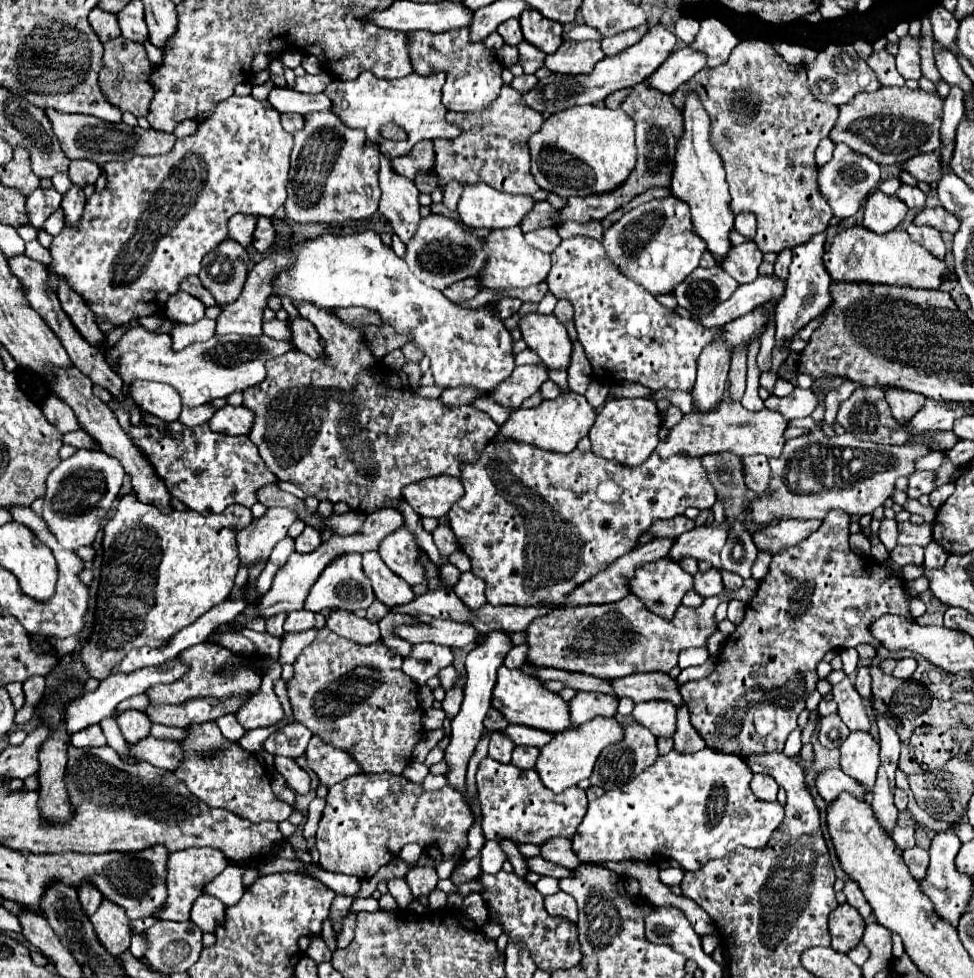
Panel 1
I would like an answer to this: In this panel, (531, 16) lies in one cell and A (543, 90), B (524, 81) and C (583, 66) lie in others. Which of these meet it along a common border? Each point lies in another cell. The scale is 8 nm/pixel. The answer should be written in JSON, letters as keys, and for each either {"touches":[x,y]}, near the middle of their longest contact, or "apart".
{"A":"apart","B":"apart","C":{"touches":[555,49]}}

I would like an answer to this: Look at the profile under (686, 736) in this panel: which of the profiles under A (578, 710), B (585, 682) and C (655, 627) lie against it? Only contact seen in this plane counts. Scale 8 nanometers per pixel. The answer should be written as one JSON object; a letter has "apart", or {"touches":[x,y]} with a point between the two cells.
{"A":"apart","B":"apart","C":"apart"}

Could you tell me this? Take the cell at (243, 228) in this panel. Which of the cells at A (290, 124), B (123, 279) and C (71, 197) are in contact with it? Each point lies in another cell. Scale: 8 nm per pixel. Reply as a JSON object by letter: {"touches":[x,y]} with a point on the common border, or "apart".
{"A":"apart","B":{"touches":[236,214]},"C":"apart"}

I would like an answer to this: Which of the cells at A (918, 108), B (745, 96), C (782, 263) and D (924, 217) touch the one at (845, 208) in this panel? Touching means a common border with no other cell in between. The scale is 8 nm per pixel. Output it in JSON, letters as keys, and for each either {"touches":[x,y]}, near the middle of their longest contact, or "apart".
{"A":{"touches":[859,152]},"B":{"touches":[821,193]},"C":"apart","D":"apart"}

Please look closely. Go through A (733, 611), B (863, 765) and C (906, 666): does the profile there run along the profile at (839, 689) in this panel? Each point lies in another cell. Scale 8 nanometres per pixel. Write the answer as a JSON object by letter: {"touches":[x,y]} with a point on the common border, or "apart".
{"A":"apart","B":{"touches":[859,731]},"C":"apart"}

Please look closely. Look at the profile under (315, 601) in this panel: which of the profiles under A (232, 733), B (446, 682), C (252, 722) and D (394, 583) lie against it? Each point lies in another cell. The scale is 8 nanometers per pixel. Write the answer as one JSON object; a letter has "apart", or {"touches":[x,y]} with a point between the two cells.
{"A":"apart","B":"apart","C":"apart","D":{"touches":[367,578]}}

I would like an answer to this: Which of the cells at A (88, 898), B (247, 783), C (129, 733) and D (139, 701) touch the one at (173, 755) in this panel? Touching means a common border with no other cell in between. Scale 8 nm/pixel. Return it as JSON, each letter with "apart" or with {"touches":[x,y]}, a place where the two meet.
{"A":"apart","B":{"touches":[182,755]},"C":{"touches":[136,740]},"D":"apart"}

